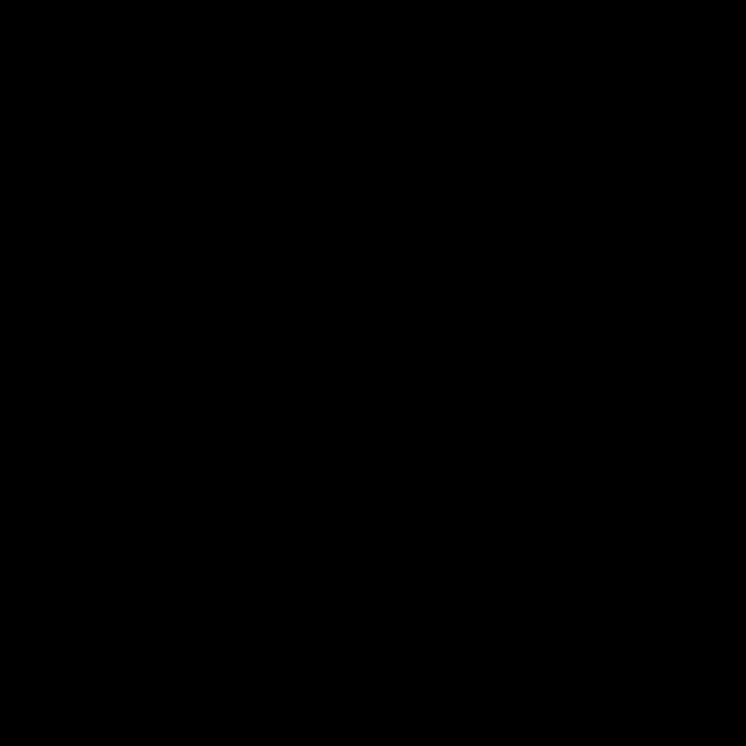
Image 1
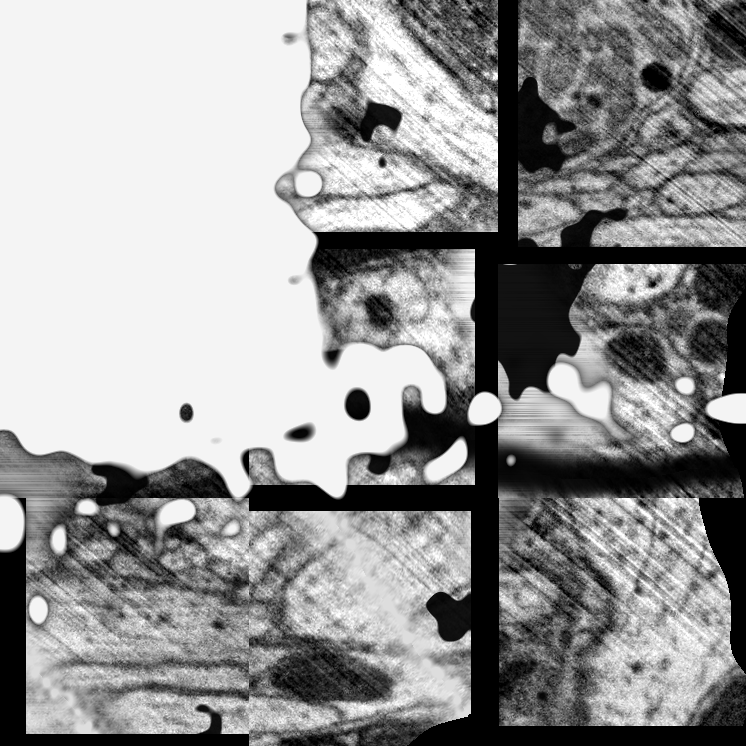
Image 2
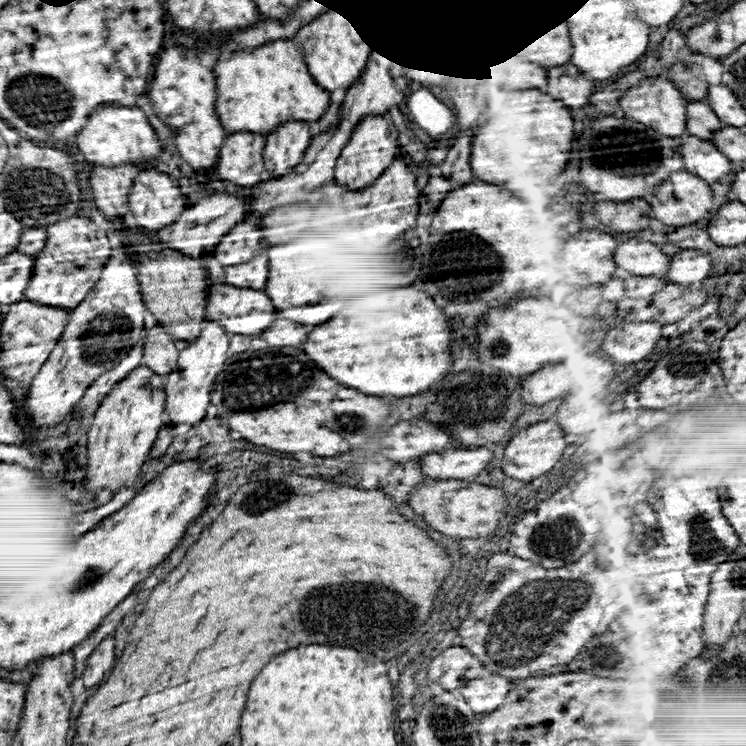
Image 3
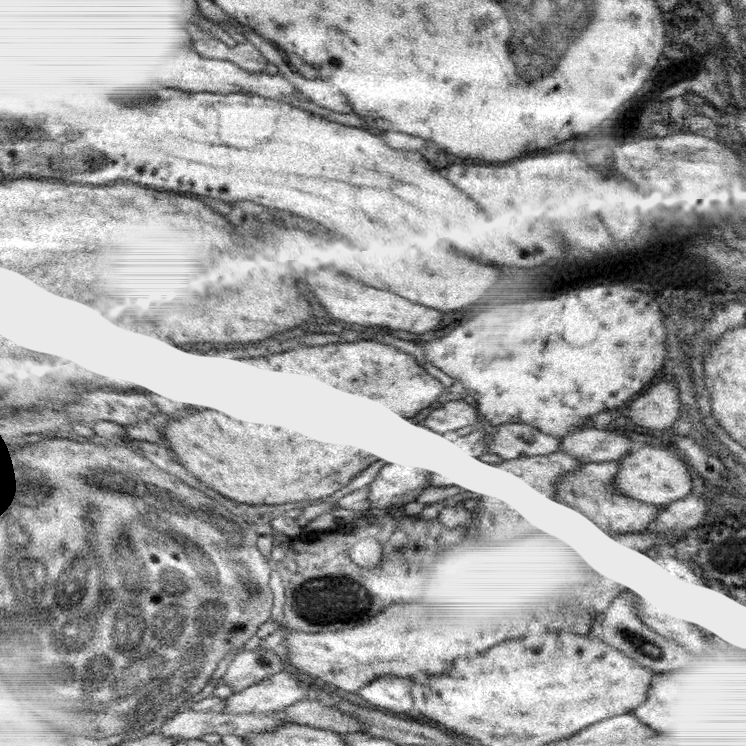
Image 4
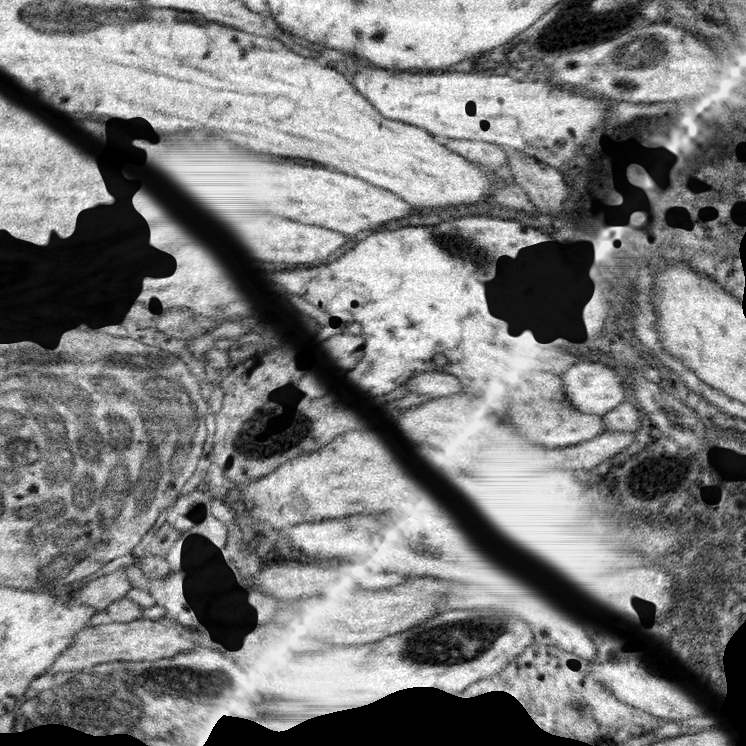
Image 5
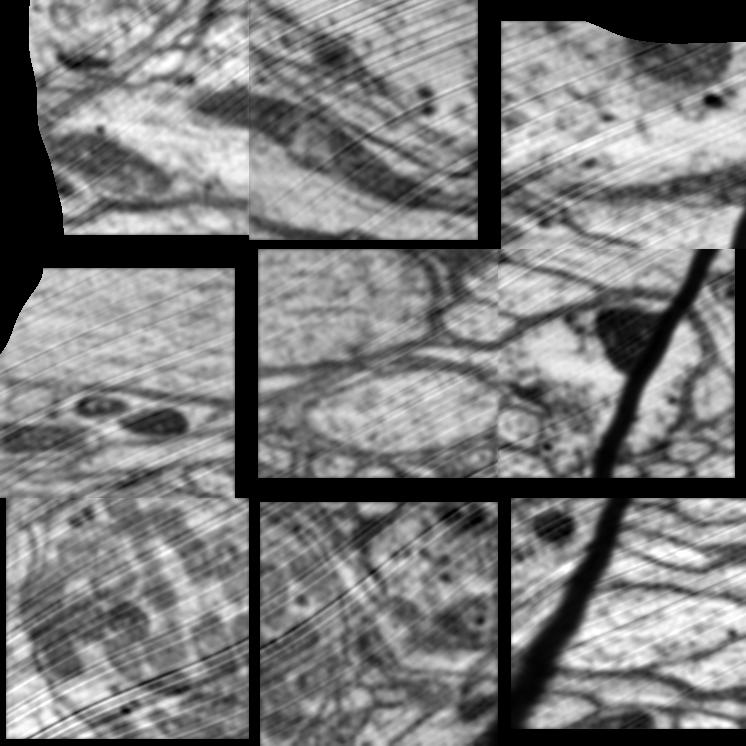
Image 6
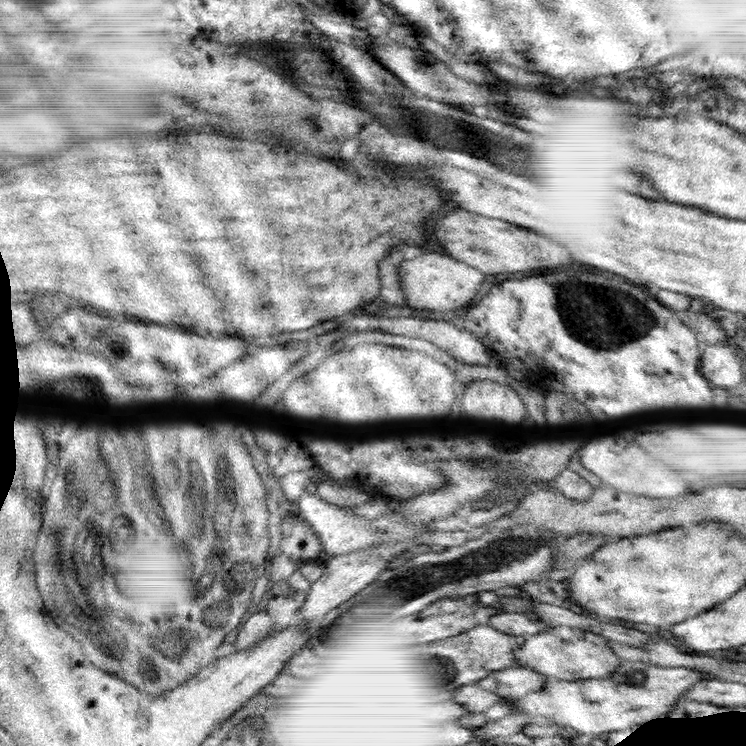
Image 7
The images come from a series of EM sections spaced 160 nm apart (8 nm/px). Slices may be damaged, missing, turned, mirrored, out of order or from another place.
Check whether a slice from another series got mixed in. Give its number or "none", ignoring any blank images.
3

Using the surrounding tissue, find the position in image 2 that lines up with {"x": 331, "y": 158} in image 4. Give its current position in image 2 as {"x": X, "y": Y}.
{"x": 220, "y": 620}

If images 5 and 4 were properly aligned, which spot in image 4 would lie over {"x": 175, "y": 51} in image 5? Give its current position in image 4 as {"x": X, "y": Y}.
{"x": 252, "y": 134}

